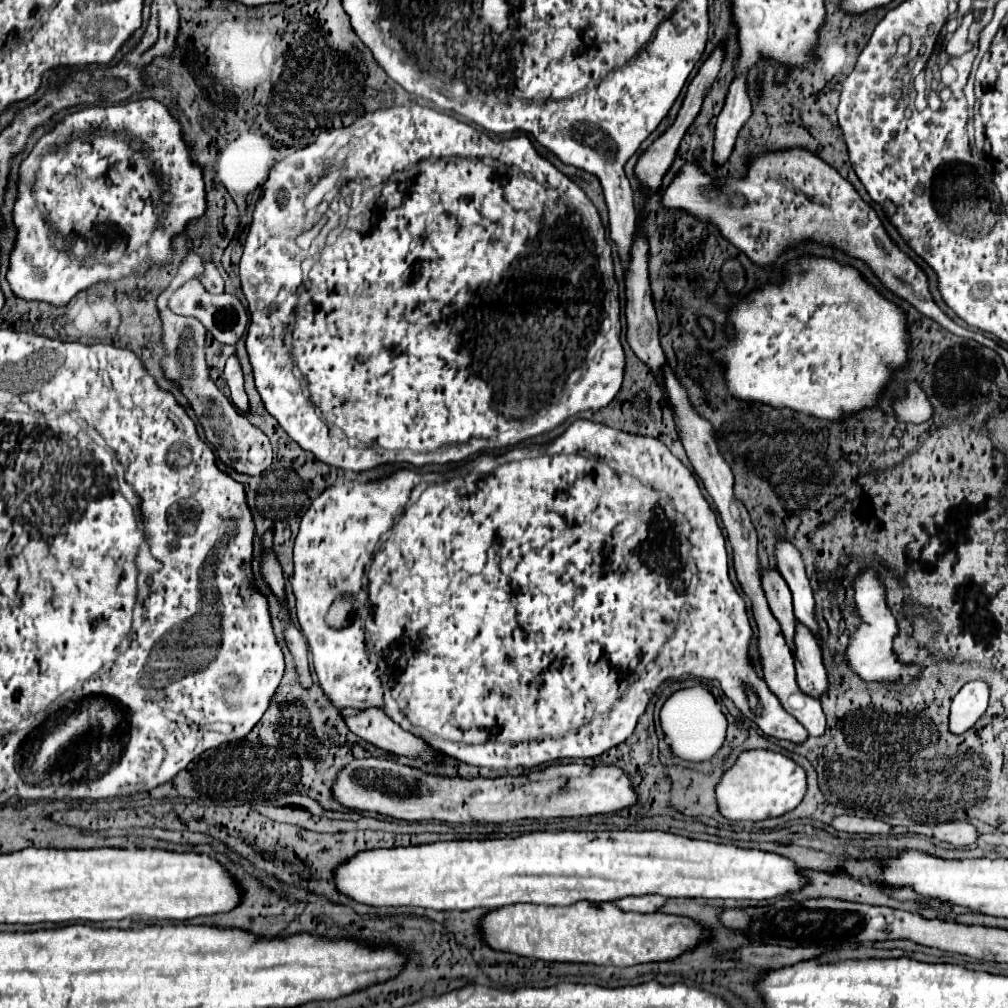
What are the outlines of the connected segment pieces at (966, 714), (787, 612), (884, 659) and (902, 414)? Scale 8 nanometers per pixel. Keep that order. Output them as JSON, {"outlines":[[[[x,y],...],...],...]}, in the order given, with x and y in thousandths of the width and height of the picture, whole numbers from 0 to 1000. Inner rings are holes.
{"outlines":[[[[959,677],[951,688],[945,692],[941,708],[941,726],[955,728],[967,720],[967,716],[977,708],[981,694],[981,681],[977,677]]],[[[755,565],[755,573],[757,573],[757,585],[761,589],[761,597],[763,603],[767,607],[767,611],[773,615],[775,623],[777,623],[777,631],[785,643],[785,647],[789,649],[789,621],[791,621],[791,613],[787,609],[787,591],[785,585],[781,581],[781,577],[775,573],[775,569],[771,569],[771,565]]],[[[866,565],[856,567],[850,577],[848,577],[848,597],[852,603],[852,611],[856,619],[850,623],[850,627],[844,633],[844,639],[840,643],[840,655],[846,661],[846,665],[856,673],[856,675],[870,675],[870,677],[886,677],[892,671],[896,673],[898,679],[906,677],[912,671],[912,665],[906,661],[894,661],[890,657],[890,651],[886,649],[886,633],[890,629],[890,617],[884,609],[884,605],[878,599],[878,587],[876,579],[870,575],[870,569]]],[[[902,381],[900,385],[900,395],[896,395],[894,399],[888,401],[888,407],[890,407],[890,413],[892,417],[896,419],[906,419],[906,421],[914,421],[922,415],[924,411],[924,403],[922,399],[918,397],[918,391],[914,389],[914,385],[910,385],[910,381]]]]}

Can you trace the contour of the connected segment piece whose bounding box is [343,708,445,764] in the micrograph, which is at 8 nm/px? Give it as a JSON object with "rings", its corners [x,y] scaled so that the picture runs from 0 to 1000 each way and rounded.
{"rings":[[[374,702],[360,706],[342,704],[340,714],[350,728],[388,748],[418,754],[420,758],[438,758],[441,754],[441,750],[434,748],[428,740],[424,740],[422,734],[410,730],[408,726],[402,726],[396,718],[386,714]]]}

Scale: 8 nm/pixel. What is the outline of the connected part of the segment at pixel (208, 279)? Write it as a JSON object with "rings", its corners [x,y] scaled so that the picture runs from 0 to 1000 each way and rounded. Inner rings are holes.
{"rings":[[[203,258],[203,272],[201,272],[201,276],[199,276],[199,282],[201,282],[203,286],[213,284],[213,292],[219,292],[219,290],[221,290],[221,278],[219,278],[217,270],[213,268],[213,264],[211,264],[207,258]]]}

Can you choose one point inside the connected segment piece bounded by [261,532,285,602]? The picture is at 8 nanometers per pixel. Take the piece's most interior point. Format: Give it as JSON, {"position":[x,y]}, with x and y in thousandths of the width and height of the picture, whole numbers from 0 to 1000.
{"position":[269,565]}

